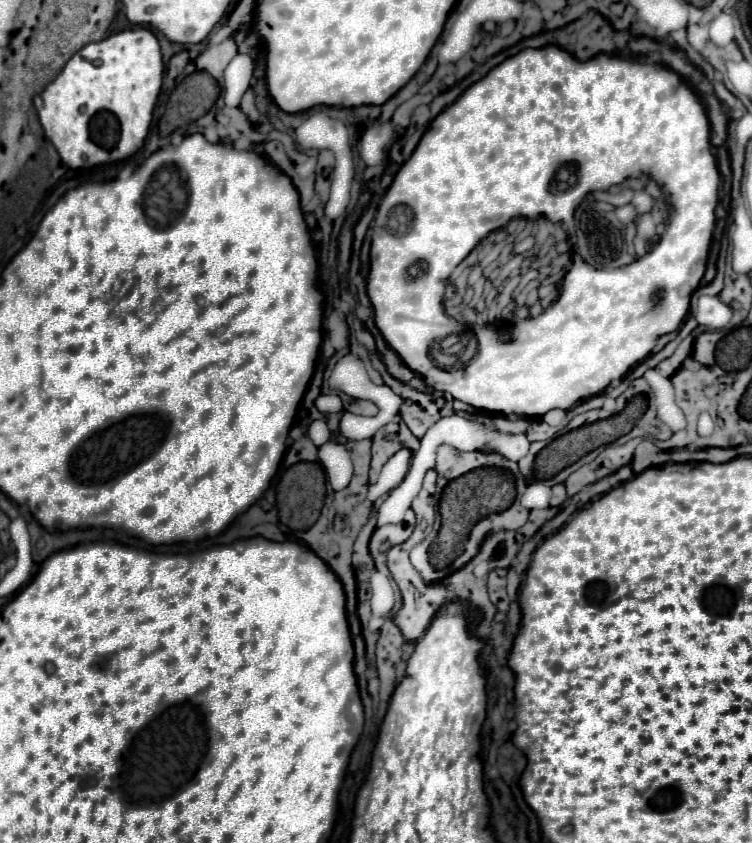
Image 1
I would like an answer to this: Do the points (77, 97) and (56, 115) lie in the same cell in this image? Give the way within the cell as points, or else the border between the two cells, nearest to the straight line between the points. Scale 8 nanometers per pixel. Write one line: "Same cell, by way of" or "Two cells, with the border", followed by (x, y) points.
Same cell, by way of (66, 108)

